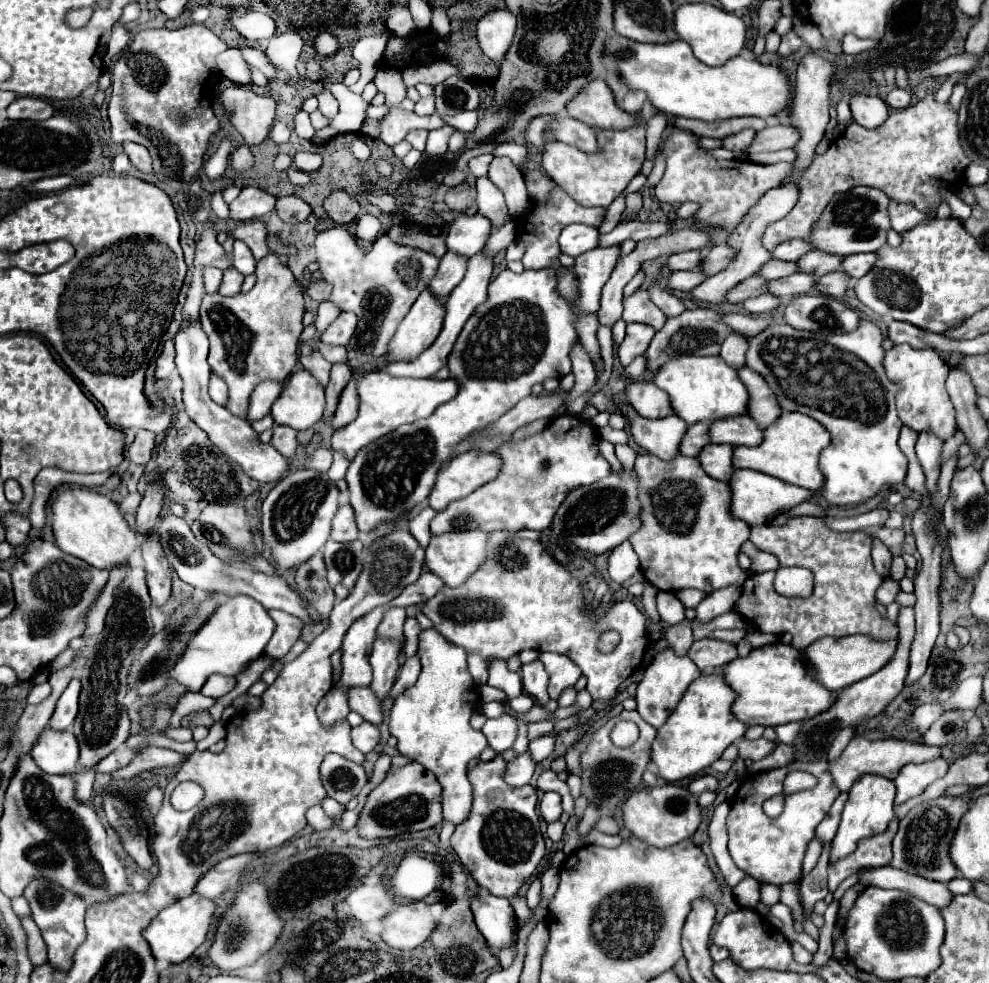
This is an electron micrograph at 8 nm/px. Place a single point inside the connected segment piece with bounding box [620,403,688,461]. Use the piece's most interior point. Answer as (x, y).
(660, 437)

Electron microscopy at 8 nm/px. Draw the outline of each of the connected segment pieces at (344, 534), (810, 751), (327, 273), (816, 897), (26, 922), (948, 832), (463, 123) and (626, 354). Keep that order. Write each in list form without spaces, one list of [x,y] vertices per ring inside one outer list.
[[[346,503],[338,509],[334,521],[332,521],[332,539],[336,541],[352,541],[358,539],[358,527],[356,527],[356,519],[354,519],[354,509]]]
[[[901,607],[898,617],[900,617],[896,623],[899,630],[898,647],[896,647],[892,659],[880,671],[876,671],[874,675],[870,675],[870,677],[866,677],[862,681],[856,681],[850,687],[844,687],[838,693],[836,703],[828,711],[804,721],[804,725],[800,729],[800,735],[798,735],[798,741],[794,745],[794,749],[800,755],[810,757],[814,761],[822,759],[822,755],[816,755],[816,753],[822,753],[822,751],[826,751],[830,747],[830,743],[834,741],[834,737],[836,737],[840,727],[848,727],[848,725],[850,727],[858,727],[858,725],[866,723],[868,719],[872,719],[878,713],[882,713],[884,707],[904,689],[904,679],[906,679],[906,673],[908,673],[908,651],[910,651],[910,643],[912,643],[915,635],[915,614],[913,608]]]
[[[332,227],[332,229],[318,233],[318,237],[316,237],[316,259],[320,265],[322,277],[328,283],[332,283],[332,287],[334,287],[330,301],[336,303],[342,311],[352,311],[360,318],[363,313],[362,297],[365,296],[370,287],[384,285],[390,291],[392,305],[390,305],[380,326],[380,335],[378,335],[376,345],[374,345],[374,351],[372,349],[374,357],[382,357],[388,353],[388,343],[394,337],[400,321],[406,317],[408,309],[412,307],[412,303],[416,301],[420,291],[430,285],[432,277],[436,275],[438,263],[440,263],[438,257],[428,255],[424,251],[412,251],[410,247],[400,247],[400,245],[392,243],[386,235],[376,239],[372,249],[364,253],[352,241],[352,235],[344,227]]]
[[[824,845],[824,851],[822,851],[822,855],[818,859],[818,865],[812,869],[810,875],[806,875],[800,881],[800,891],[802,891],[806,913],[812,913],[814,903],[822,901],[826,897],[826,893],[828,893],[828,875],[826,875],[828,851],[830,851],[830,845]]]
[[[22,917],[20,919],[24,931],[26,931],[26,949],[28,949],[28,957],[32,961],[34,967],[40,967],[46,963],[46,945],[42,941],[40,929],[36,927],[32,917]]]
[[[938,797],[934,801],[924,801],[920,807],[914,807],[906,819],[900,821],[900,829],[892,843],[892,861],[890,867],[920,875],[932,881],[948,883],[958,877],[958,869],[950,859],[950,845],[956,833],[956,827],[962,815],[968,811],[968,803],[960,797]]]
[[[464,111],[460,115],[440,115],[446,125],[458,129],[458,131],[472,131],[476,127],[476,111]]]
[[[628,323],[626,337],[624,337],[624,341],[620,345],[620,351],[618,351],[620,363],[624,367],[630,365],[636,355],[642,355],[648,349],[654,335],[656,335],[656,331],[652,327],[646,327],[642,323]]]

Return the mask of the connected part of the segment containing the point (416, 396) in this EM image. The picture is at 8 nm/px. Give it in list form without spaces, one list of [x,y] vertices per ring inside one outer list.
[[[374,371],[374,375],[366,375],[366,377],[362,377],[358,381],[358,395],[360,395],[360,411],[358,411],[358,417],[352,423],[348,423],[346,427],[334,431],[334,435],[332,435],[332,449],[340,449],[340,451],[344,451],[348,455],[348,459],[352,459],[358,453],[358,449],[362,449],[368,443],[376,441],[378,437],[394,431],[396,427],[432,415],[432,411],[440,403],[450,401],[456,393],[458,393],[456,379],[438,381],[438,379],[416,379],[416,377],[392,377],[386,371]]]

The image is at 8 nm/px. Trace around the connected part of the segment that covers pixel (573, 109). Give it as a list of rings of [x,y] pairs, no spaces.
[[[592,79],[578,95],[566,103],[566,113],[590,127],[600,129],[624,129],[630,127],[638,117],[624,115],[612,99],[612,91],[602,79]]]

